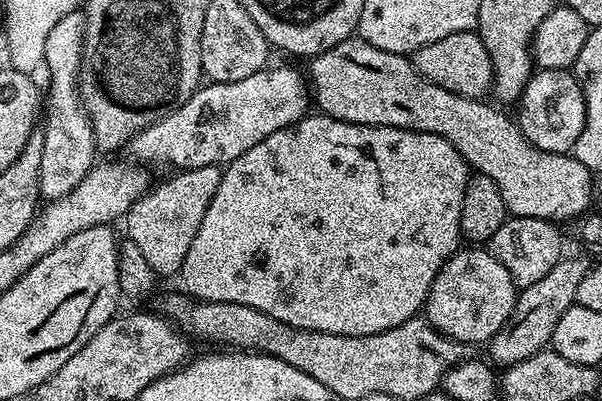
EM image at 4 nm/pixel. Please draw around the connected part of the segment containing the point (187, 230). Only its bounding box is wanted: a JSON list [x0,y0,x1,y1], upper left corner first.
[123,165,222,277]

